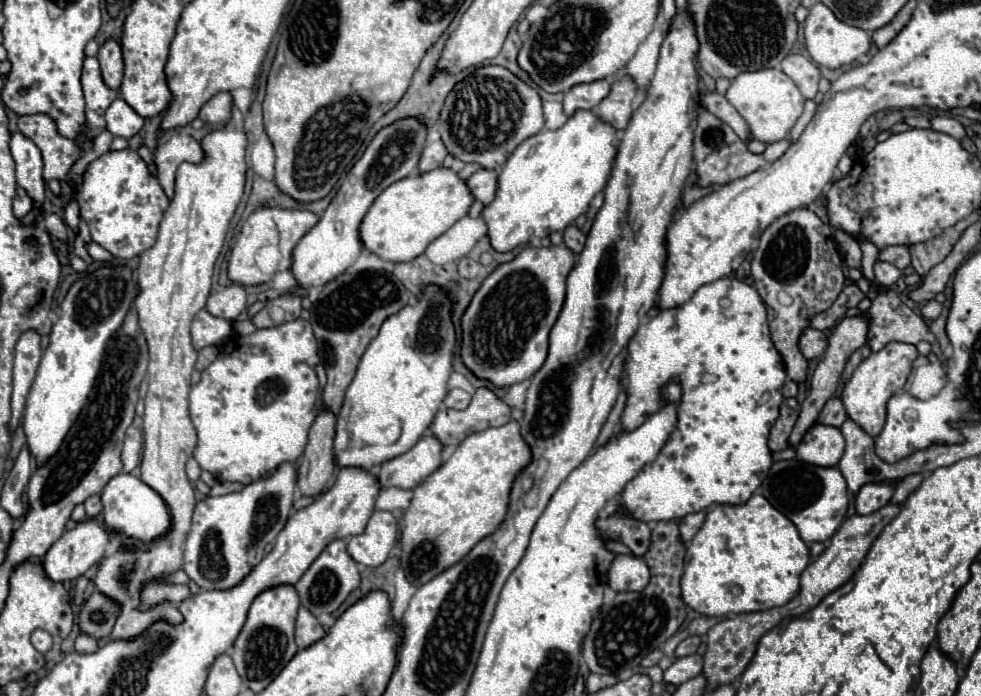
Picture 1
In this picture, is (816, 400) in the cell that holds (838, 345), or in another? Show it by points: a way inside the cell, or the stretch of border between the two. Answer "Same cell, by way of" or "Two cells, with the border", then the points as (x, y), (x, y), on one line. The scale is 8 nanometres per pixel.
Same cell, by way of (833, 374)

